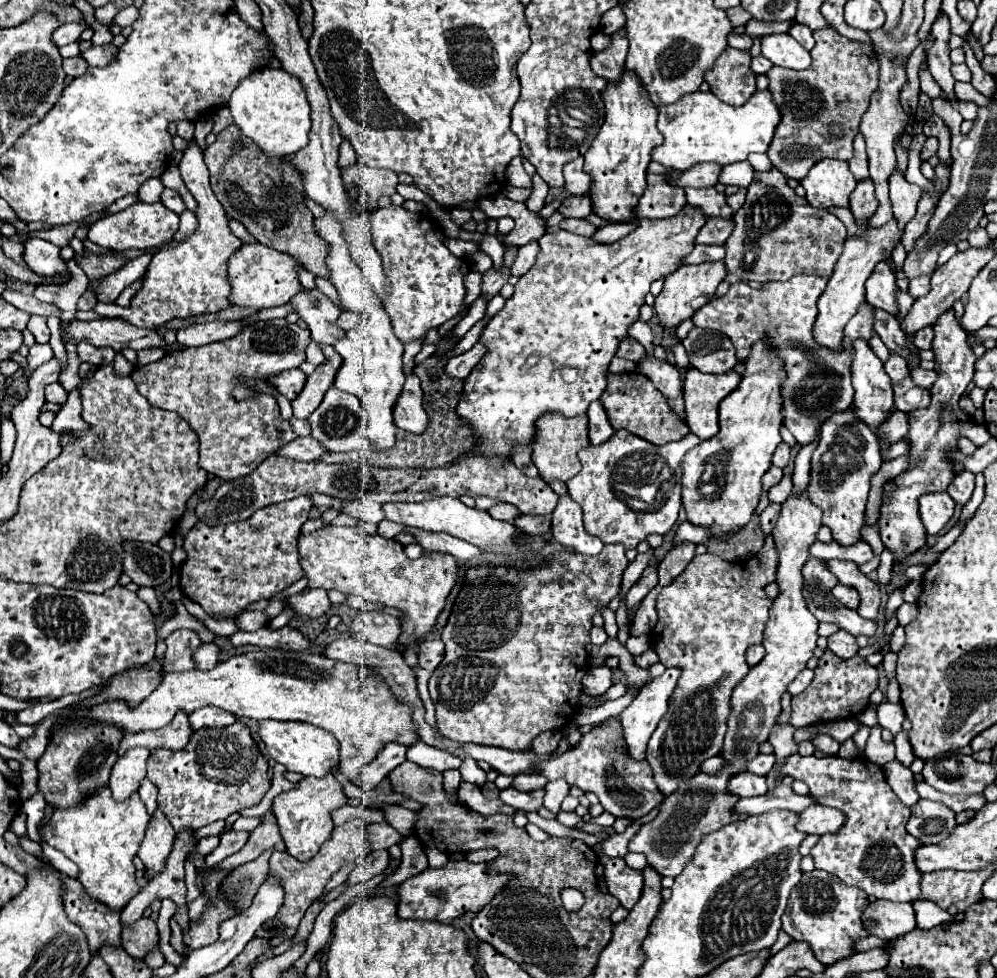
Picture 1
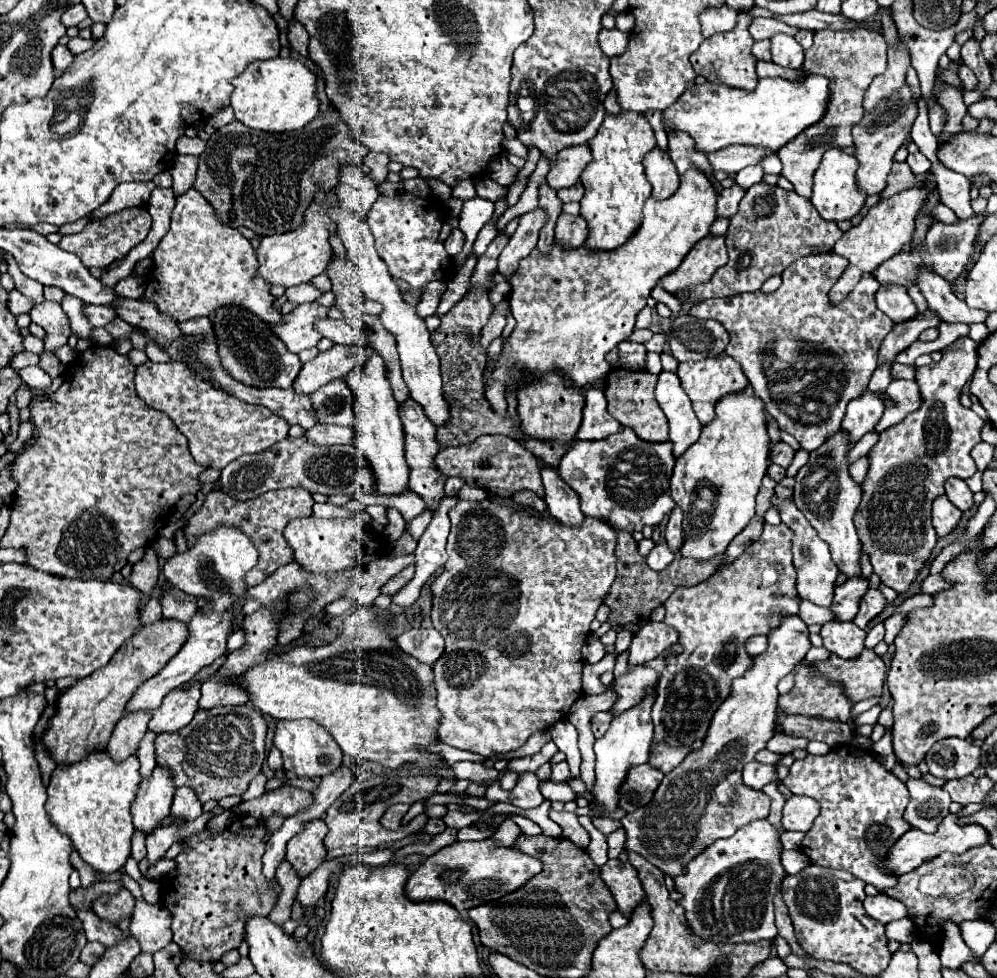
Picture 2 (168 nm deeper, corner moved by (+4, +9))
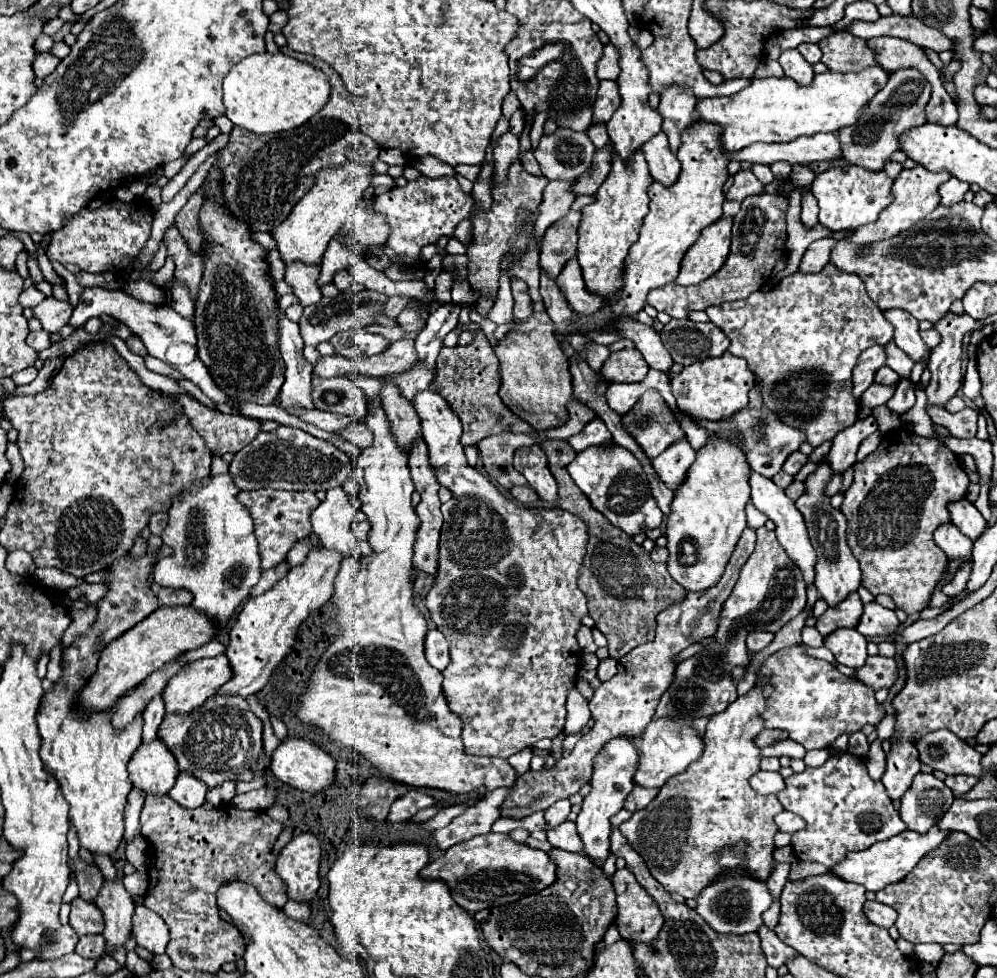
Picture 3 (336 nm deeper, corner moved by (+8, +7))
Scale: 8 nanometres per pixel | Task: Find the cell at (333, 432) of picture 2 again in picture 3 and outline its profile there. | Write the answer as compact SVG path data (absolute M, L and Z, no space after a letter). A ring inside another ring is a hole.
M355 422L355 424L347 426L345 430L341 430L341 432L337 432L337 434L339 434L341 438L357 444L359 448L367 448L367 446L371 446L371 442L373 442L373 434L367 430L367 426L363 426L363 422Z

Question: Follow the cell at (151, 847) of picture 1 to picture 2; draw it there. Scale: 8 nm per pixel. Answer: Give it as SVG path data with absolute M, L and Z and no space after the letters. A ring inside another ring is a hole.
M155 766L153 776L149 780L141 780L137 800L131 806L135 830L143 832L145 836L153 834L169 816L173 794L175 786L171 784L169 772Z

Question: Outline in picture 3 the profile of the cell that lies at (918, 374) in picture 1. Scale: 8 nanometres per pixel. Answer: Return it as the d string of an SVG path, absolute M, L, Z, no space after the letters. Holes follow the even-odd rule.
M881 366L881 368L875 372L875 382L877 382L877 384L893 386L893 384L897 384L897 382L899 382L899 378L897 378L897 374L895 374L891 368Z

